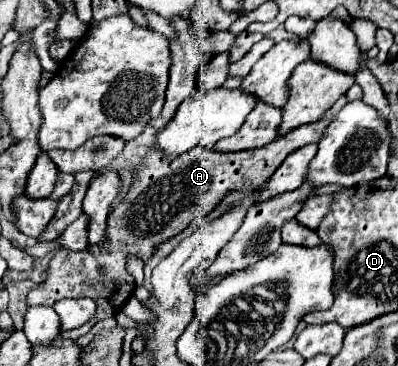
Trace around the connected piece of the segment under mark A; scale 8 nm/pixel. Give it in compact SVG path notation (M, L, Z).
M325 116L319 122L299 126L291 130L291 134L275 138L259 150L241 150L239 154L219 154L217 150L195 146L187 154L167 162L167 158L159 158L159 154L151 150L147 158L143 158L143 166L139 166L135 172L137 180L133 182L131 190L113 206L109 214L105 250L99 246L91 246L83 252L59 248L51 260L45 282L29 292L29 306L53 306L63 298L93 298L99 304L99 318L89 320L81 328L63 332L63 338L85 336L97 320L113 316L133 294L135 280L125 270L127 254L137 254L145 260L159 242L179 234L191 220L209 214L227 192L243 188L247 180L251 182L249 188L263 184L263 180L267 180L293 150L307 144L317 144L329 122L331 118Z

